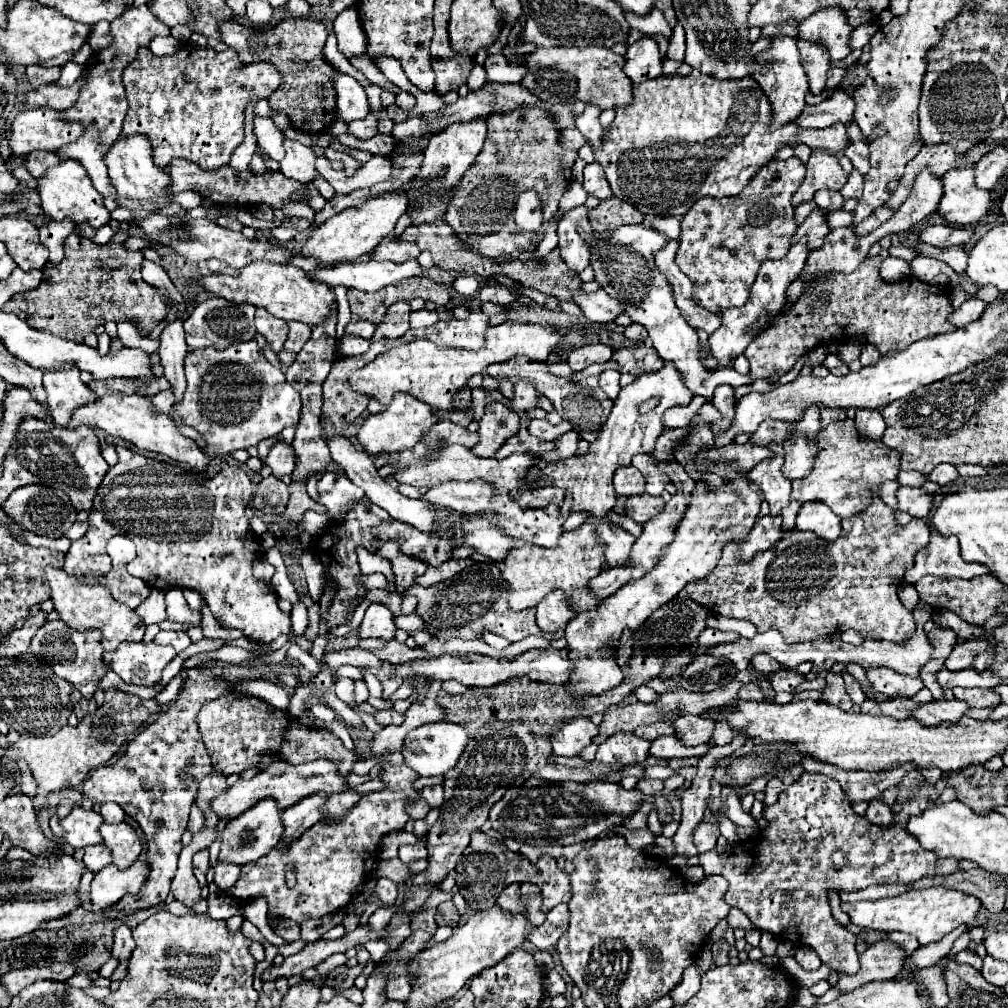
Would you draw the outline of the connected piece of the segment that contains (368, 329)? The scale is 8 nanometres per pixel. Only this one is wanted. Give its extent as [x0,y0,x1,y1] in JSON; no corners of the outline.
[344,320,376,338]

